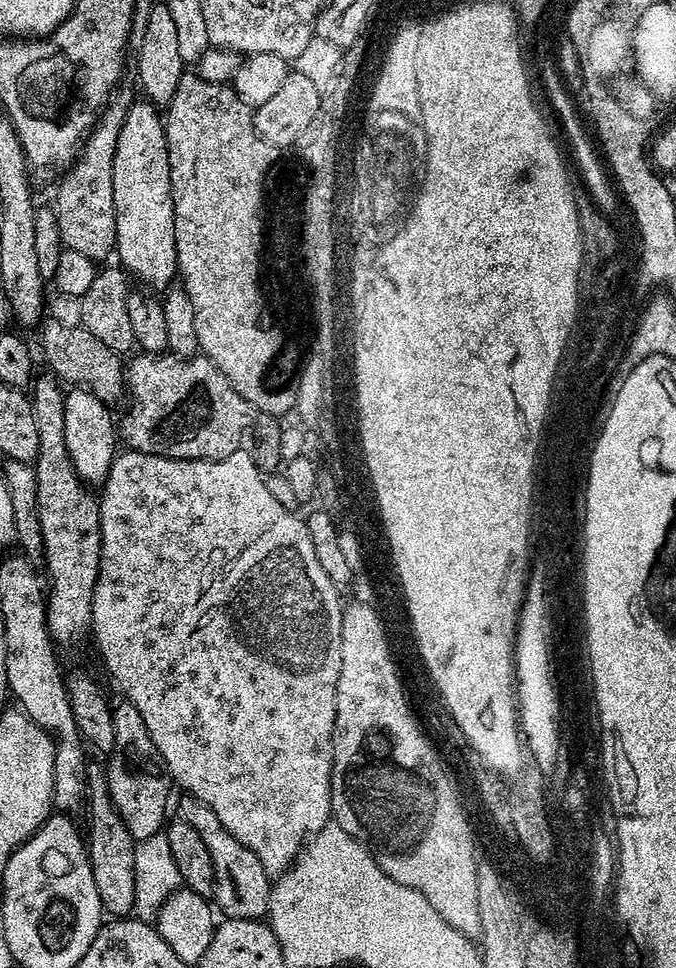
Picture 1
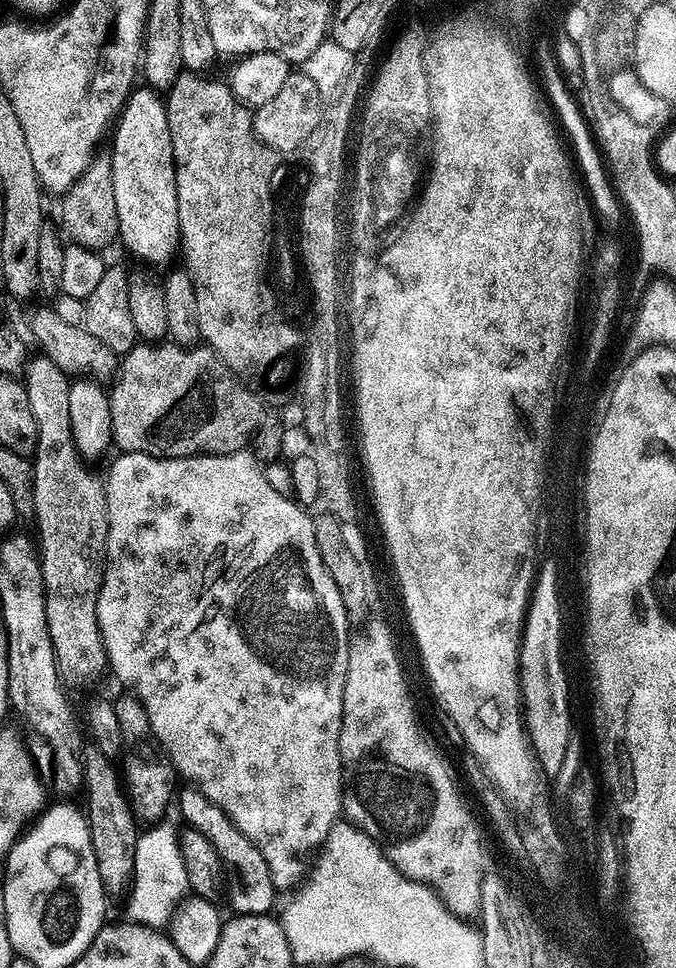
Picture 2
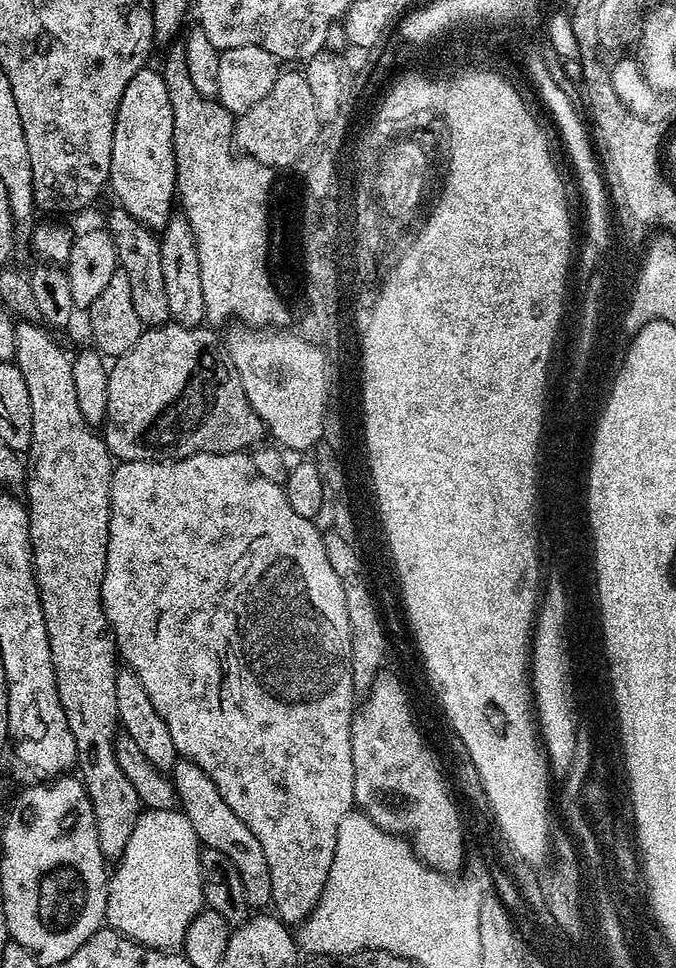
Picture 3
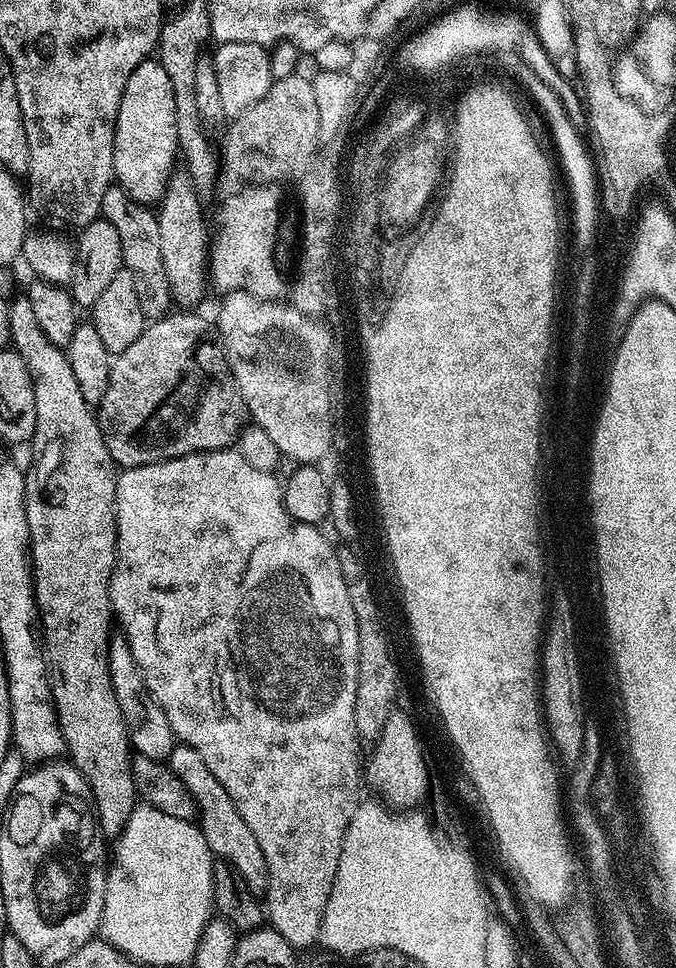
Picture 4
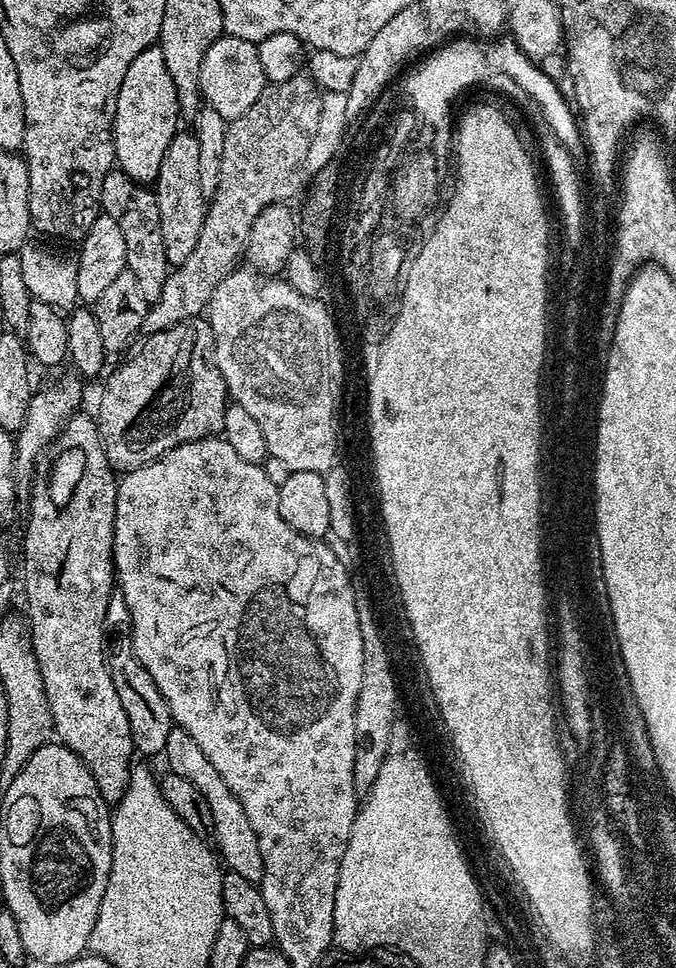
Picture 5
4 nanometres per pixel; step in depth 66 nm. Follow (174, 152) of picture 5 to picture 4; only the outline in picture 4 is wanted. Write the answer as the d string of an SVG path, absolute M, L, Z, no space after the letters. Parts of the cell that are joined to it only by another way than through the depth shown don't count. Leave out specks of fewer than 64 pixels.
M173 171L156 212L162 266L166 266L166 278L170 278L173 305L180 310L195 309L196 303L203 298L204 288L200 279L203 276L205 279L206 263L210 258L210 232L208 236L200 210L200 196L196 192L199 192L197 185L192 183L187 171Z

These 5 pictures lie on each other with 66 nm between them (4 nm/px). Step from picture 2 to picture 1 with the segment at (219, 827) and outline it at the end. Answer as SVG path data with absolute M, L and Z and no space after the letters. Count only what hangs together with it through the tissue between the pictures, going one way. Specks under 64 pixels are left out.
M187 794L181 795L179 819L190 822L194 830L206 842L206 850L210 850L210 858L214 866L215 882L212 884L211 899L215 907L224 911L223 915L230 920L258 920L267 913L268 899L272 893L273 881L270 879L269 872L262 866L262 862L226 826L218 820L218 814L210 810L198 798Z

